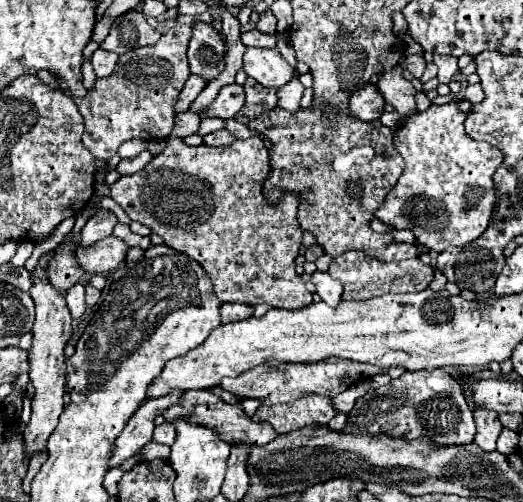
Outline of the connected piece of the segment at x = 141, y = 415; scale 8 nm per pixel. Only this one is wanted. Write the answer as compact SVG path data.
M178 390L160 400L146 400L144 406L136 410L136 414L128 420L128 424L124 426L124 430L114 442L114 450L108 460L108 470L122 466L128 458L138 454L152 440L154 418L160 414L160 410L164 410L164 406L170 406L170 402L176 402L176 398L180 398Z

